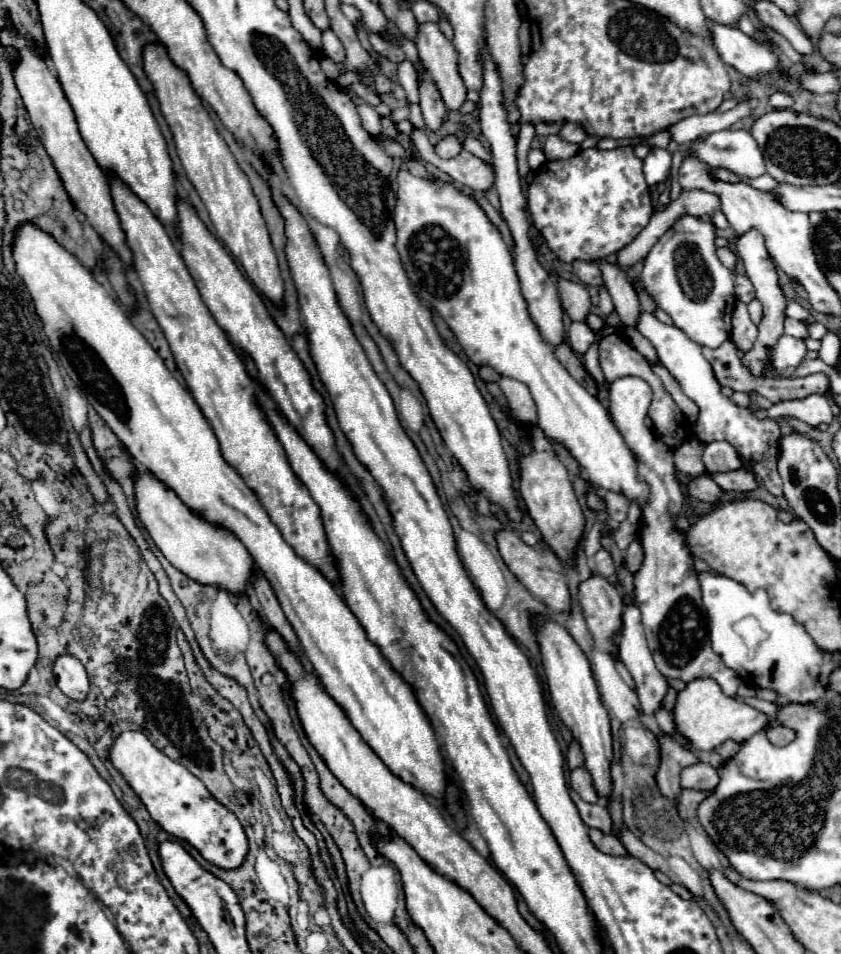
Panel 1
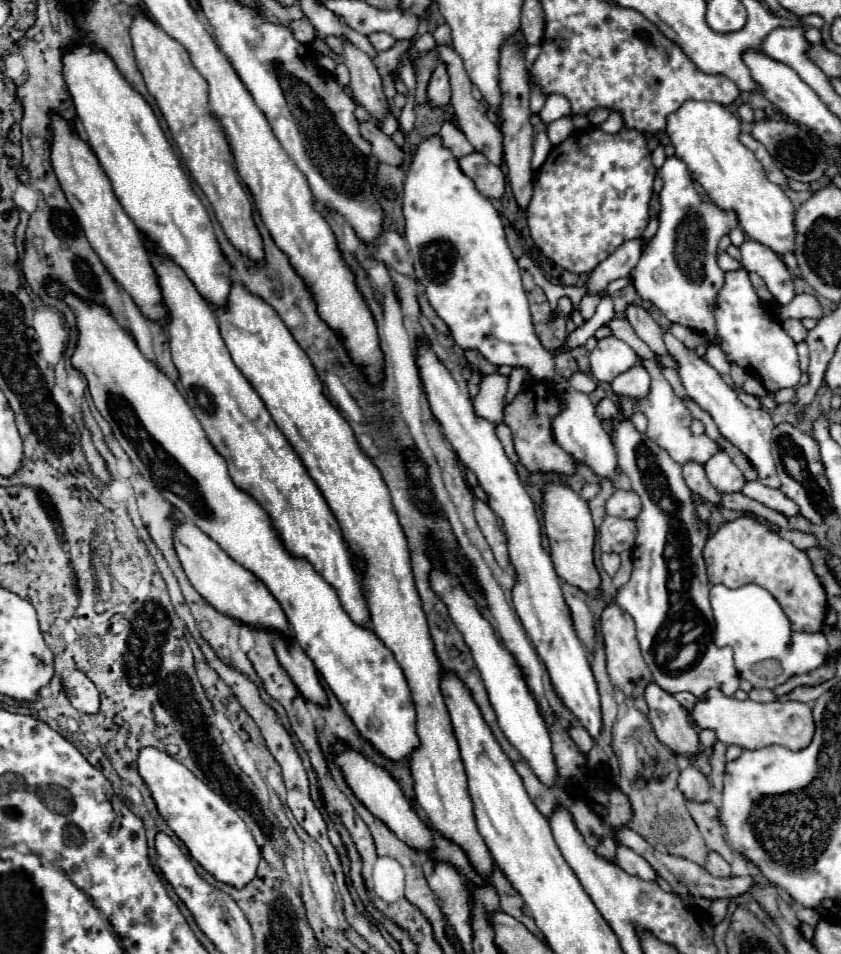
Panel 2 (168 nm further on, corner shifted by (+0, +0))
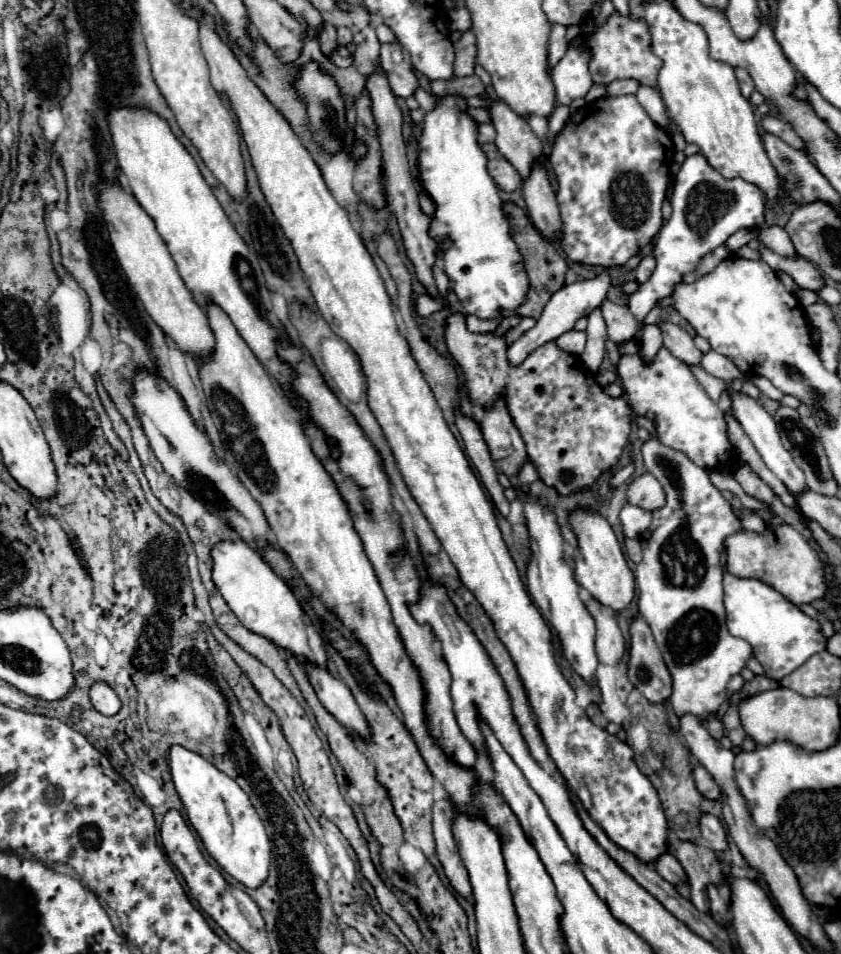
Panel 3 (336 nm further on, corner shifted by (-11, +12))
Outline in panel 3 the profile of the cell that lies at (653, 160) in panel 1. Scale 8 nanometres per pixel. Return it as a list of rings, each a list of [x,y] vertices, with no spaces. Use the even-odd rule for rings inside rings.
[[[700,153],[686,157],[674,179],[672,215],[656,235],[656,269],[652,277],[630,295],[630,311],[636,315],[638,321],[642,321],[658,299],[672,297],[672,291],[676,289],[676,285],[682,283],[682,277],[696,271],[698,263],[718,245],[724,245],[732,233],[744,227],[748,229],[748,225],[762,223],[764,195],[756,185],[746,183],[744,179],[724,179],[716,169],[708,165],[704,155]]]

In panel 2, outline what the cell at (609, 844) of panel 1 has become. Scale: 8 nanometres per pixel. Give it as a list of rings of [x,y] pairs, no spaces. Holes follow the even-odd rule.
[[[619,845],[617,847],[617,861],[615,861],[623,871],[627,871],[629,875],[635,875],[635,877],[641,877],[645,881],[655,881],[657,879],[657,873],[655,869],[641,857],[637,855],[635,851],[631,851],[629,847],[625,845]]]

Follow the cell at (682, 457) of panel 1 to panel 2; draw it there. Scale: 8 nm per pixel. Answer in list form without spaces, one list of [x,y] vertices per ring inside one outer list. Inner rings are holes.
[[[687,463],[683,465],[683,477],[685,477],[685,483],[689,485],[689,489],[693,493],[697,493],[699,497],[703,497],[705,501],[721,507],[721,495],[717,489],[711,487],[707,475],[705,475],[705,469],[699,465],[699,463]]]

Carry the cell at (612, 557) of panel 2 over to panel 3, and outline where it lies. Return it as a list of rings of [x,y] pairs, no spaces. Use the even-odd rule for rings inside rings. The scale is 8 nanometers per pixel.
[[[626,539],[626,541],[624,541],[624,553],[626,553],[626,557],[628,557],[632,563],[640,563],[640,559],[642,559],[640,543],[634,541],[634,539]]]

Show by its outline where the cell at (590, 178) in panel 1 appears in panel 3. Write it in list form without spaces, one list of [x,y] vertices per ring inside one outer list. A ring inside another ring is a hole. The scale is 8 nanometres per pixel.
[[[634,95],[602,97],[578,109],[556,137],[548,157],[558,179],[556,201],[562,221],[558,243],[564,253],[576,263],[600,265],[606,269],[624,265],[642,245],[650,243],[662,227],[662,201],[666,195],[672,153],[674,145],[670,135],[648,117]]]

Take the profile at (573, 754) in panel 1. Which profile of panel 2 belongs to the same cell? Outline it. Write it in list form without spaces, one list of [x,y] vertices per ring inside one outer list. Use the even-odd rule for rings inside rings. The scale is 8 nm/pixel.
[[[575,723],[575,725],[571,725],[569,727],[569,735],[571,735],[571,739],[579,745],[579,749],[583,751],[583,753],[589,753],[591,751],[591,747],[595,745],[595,741],[593,741],[593,737],[579,725],[579,723]]]

